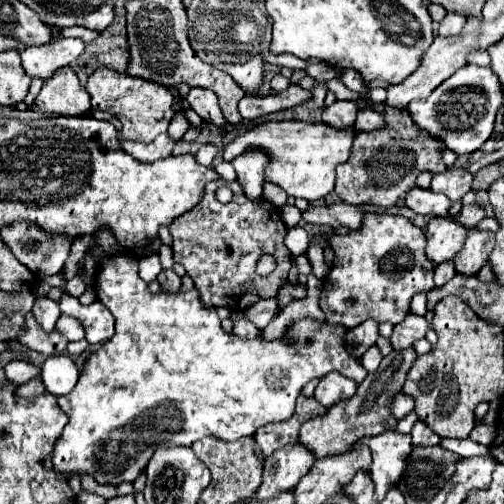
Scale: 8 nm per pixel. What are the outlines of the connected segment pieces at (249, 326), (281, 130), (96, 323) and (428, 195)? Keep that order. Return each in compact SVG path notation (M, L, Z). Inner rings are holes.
M237 319L237 321L233 321L233 333L237 333L239 337L257 337L255 333L257 333L259 329L251 323L251 321L247 321L247 319Z
M269 121L253 127L233 143L229 143L223 151L225 161L231 161L237 157L237 153L243 153L249 147L261 147L271 155L271 165L267 167L265 181L271 181L279 185L287 195L303 197L309 203L321 201L325 195L329 195L335 187L335 169L337 165L349 161L353 141L357 137L355 127L347 129L335 129L331 125L323 123L303 123L303 121Z
M65 291L59 305L61 305L61 313L79 319L79 323L85 327L85 339L91 345L105 343L113 337L115 321L111 311L101 301L93 301L91 305L85 307L79 303L79 299L75 299Z
M415 187L405 199L405 205L421 215L449 215L451 201L443 193Z

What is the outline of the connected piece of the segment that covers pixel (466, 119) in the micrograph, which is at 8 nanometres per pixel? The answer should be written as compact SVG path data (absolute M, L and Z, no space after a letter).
M465 65L443 81L427 99L411 101L407 111L419 129L441 139L457 155L469 155L491 137L495 115L501 105L503 89L497 75L489 67Z

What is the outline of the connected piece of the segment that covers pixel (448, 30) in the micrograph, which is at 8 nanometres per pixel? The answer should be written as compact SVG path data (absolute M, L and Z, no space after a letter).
M447 13L445 19L439 23L439 35L453 37L453 35L461 33L463 25L465 25L465 17L459 17L457 13Z

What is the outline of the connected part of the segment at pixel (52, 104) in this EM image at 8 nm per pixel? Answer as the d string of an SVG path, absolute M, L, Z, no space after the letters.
M61 67L49 79L45 79L43 89L39 91L33 107L45 115L83 115L91 109L89 93L81 87L81 83L71 67Z

